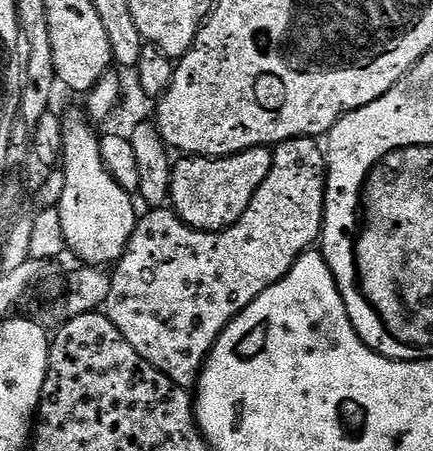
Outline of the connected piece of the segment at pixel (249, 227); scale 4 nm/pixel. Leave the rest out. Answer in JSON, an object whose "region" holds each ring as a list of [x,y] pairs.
{"region":[[[311,137],[308,139],[289,139],[277,144],[273,148],[272,169],[268,173],[268,177],[264,177],[264,185],[260,185],[260,189],[256,189],[256,197],[252,197],[248,209],[244,209],[244,217],[240,217],[240,221],[236,221],[224,231],[197,231],[195,227],[184,223],[182,218],[169,206],[147,210],[139,218],[124,253],[119,257],[118,262],[113,264],[104,313],[110,318],[112,325],[116,325],[116,329],[120,329],[120,333],[124,333],[124,341],[128,341],[128,345],[132,345],[132,349],[136,349],[136,353],[140,353],[140,357],[144,357],[144,361],[148,361],[148,365],[160,369],[160,373],[164,373],[176,385],[187,389],[193,388],[198,382],[199,375],[202,374],[202,366],[206,363],[206,358],[210,356],[211,349],[216,345],[220,333],[224,333],[226,326],[245,307],[252,305],[252,301],[256,301],[256,297],[260,297],[260,293],[264,293],[264,289],[276,285],[276,281],[284,278],[292,269],[292,265],[296,265],[298,258],[319,242],[322,233],[322,218],[326,212],[328,155],[323,144],[321,147],[318,143],[321,142],[317,138]]]}

